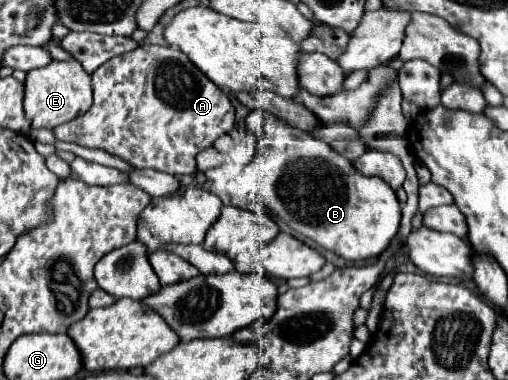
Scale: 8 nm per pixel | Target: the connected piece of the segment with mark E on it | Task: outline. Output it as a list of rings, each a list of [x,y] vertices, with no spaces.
[[[53,61],[47,67],[31,69],[25,79],[25,117],[31,121],[31,125],[39,123],[43,129],[55,129],[57,125],[63,125],[91,109],[93,97],[91,97],[91,77],[79,67],[79,61]]]

